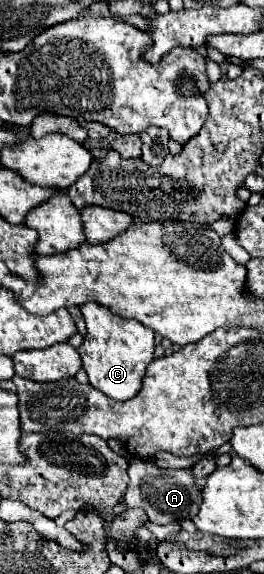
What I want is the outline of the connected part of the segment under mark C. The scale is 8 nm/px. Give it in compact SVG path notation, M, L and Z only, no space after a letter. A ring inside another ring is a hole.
M95 302L81 304L79 308L87 324L87 336L79 346L79 354L89 376L89 384L113 400L133 398L141 388L145 368L153 360L155 332L135 320L119 318Z

